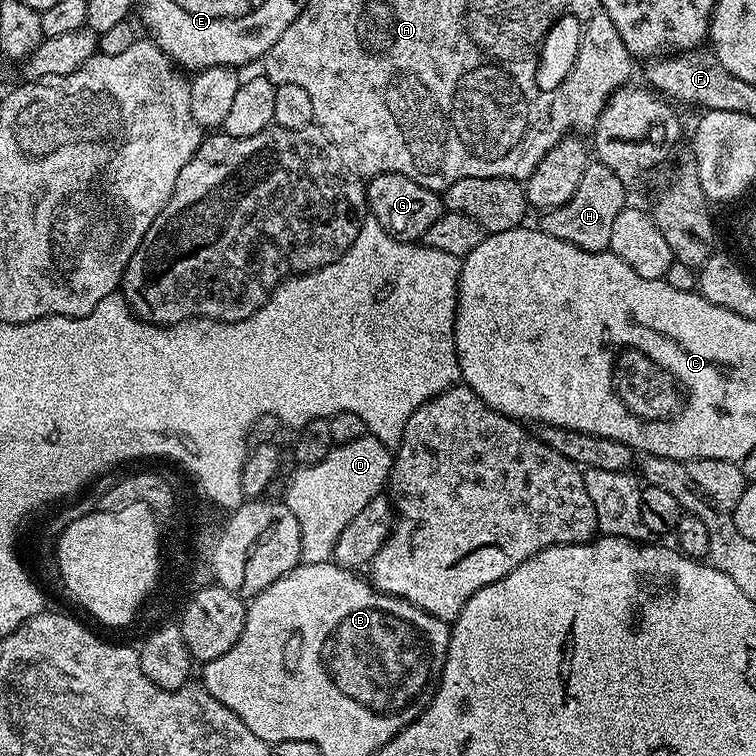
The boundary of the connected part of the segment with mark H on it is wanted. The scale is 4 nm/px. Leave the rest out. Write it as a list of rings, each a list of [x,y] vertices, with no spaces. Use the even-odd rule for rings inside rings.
[[[590,162],[586,166],[586,174],[582,174],[582,182],[578,182],[578,190],[574,190],[570,202],[557,208],[550,208],[539,213],[538,227],[541,232],[550,234],[550,238],[558,238],[562,242],[570,242],[587,252],[606,252],[610,246],[610,233],[618,214],[626,206],[624,200],[625,181],[610,170],[610,166],[599,162]]]

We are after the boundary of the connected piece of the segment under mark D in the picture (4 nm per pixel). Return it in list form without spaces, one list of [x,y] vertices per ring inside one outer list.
[[[371,434],[358,438],[358,442],[337,444],[322,458],[322,462],[297,467],[288,493],[282,496],[290,514],[298,518],[302,534],[300,558],[306,564],[327,564],[338,542],[338,534],[374,497],[385,491],[388,473],[392,471],[393,453],[389,445],[378,442]]]

